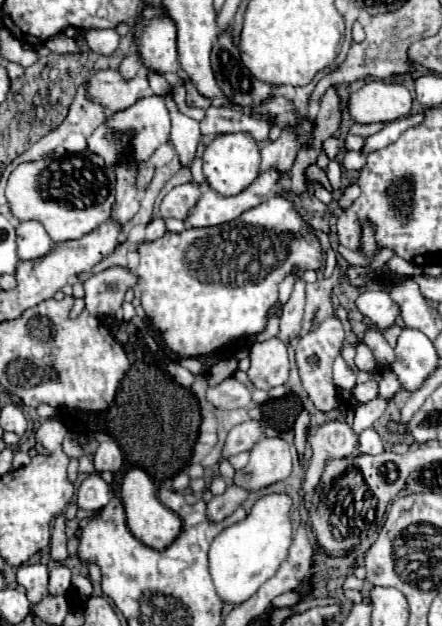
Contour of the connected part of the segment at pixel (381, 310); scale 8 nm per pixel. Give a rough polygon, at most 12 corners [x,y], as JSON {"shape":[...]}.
{"shape":[[383,289],[359,295],[357,307],[381,331],[399,317],[399,305]]}

